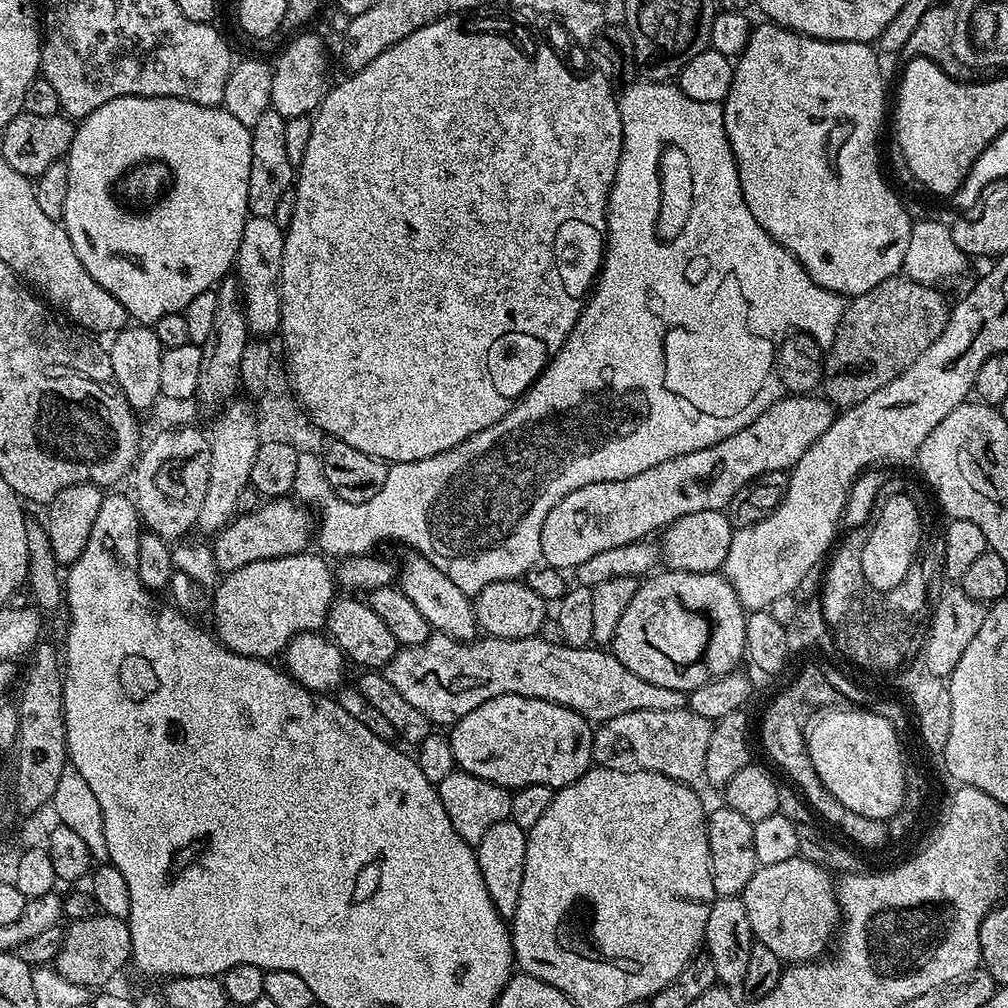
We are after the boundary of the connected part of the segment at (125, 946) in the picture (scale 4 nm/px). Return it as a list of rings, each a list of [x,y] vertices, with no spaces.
[[[95,914],[85,920],[76,920],[63,933],[60,952],[54,961],[56,971],[70,982],[89,990],[100,990],[108,984],[132,959],[132,943],[127,919]]]

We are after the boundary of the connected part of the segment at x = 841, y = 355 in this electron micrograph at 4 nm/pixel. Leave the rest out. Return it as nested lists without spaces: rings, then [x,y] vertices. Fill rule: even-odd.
[[[903,275],[889,276],[878,286],[866,290],[866,294],[851,297],[847,301],[844,317],[840,319],[840,325],[834,330],[836,341],[826,348],[826,363],[822,368],[823,395],[833,405],[851,406],[870,398],[874,390],[882,390],[898,374],[902,374],[926,350],[933,340],[936,340],[944,332],[950,311],[949,301],[944,301],[944,296],[939,292],[940,288],[927,284],[918,284]]]

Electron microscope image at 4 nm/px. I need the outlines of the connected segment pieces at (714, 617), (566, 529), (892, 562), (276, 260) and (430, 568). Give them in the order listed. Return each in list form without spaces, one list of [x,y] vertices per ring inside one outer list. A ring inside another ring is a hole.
[[[663,570],[657,576],[649,575],[643,583],[639,585],[634,594],[634,598],[630,598],[630,606],[626,606],[626,614],[622,614],[622,619],[618,622],[618,630],[614,634],[610,645],[611,651],[620,659],[622,666],[626,666],[626,670],[630,670],[634,674],[638,674],[638,678],[646,678],[646,682],[654,682],[654,686],[666,686],[670,690],[678,690],[679,692],[692,692],[698,686],[706,686],[706,682],[715,680],[718,676],[730,676],[737,671],[740,659],[744,656],[744,639],[747,638],[748,632],[744,629],[744,616],[746,617],[745,608],[740,605],[738,598],[734,594],[734,590],[729,586],[723,575],[714,572],[673,572],[671,570]]]
[[[785,396],[783,400],[774,402],[774,406],[770,406],[754,422],[750,422],[750,426],[738,430],[738,434],[730,434],[730,438],[714,446],[706,446],[702,450],[694,450],[678,458],[670,458],[658,466],[650,466],[650,470],[642,470],[642,474],[634,474],[634,478],[594,482],[590,486],[582,486],[582,490],[566,494],[566,498],[562,498],[562,502],[558,502],[558,506],[554,506],[550,514],[546,514],[546,522],[540,535],[540,555],[543,563],[550,568],[576,570],[580,563],[586,562],[599,551],[643,541],[652,536],[651,532],[659,533],[665,526],[686,514],[727,509],[730,498],[734,498],[734,494],[738,494],[742,486],[746,486],[751,480],[757,480],[762,474],[788,472],[796,465],[798,458],[802,458],[802,454],[806,454],[813,442],[822,434],[826,434],[826,430],[832,425],[833,405],[827,399],[817,396]]]
[[[892,496],[884,502],[879,505],[871,521],[870,538],[866,538],[866,546],[862,546],[858,555],[864,583],[873,593],[889,592],[904,581],[906,570],[917,563],[920,539],[924,536],[924,528],[920,525],[920,508],[910,497]]]
[[[249,215],[242,230],[242,242],[238,246],[234,272],[242,285],[249,333],[260,338],[268,338],[264,336],[275,333],[280,327],[280,271],[284,253],[284,233],[285,229],[279,228],[273,217]]]
[[[411,554],[401,563],[398,568],[398,587],[400,591],[418,606],[422,618],[441,636],[452,636],[455,640],[471,642],[477,639],[478,625],[476,623],[476,609],[469,593],[458,590],[434,562],[430,562],[425,556]]]

